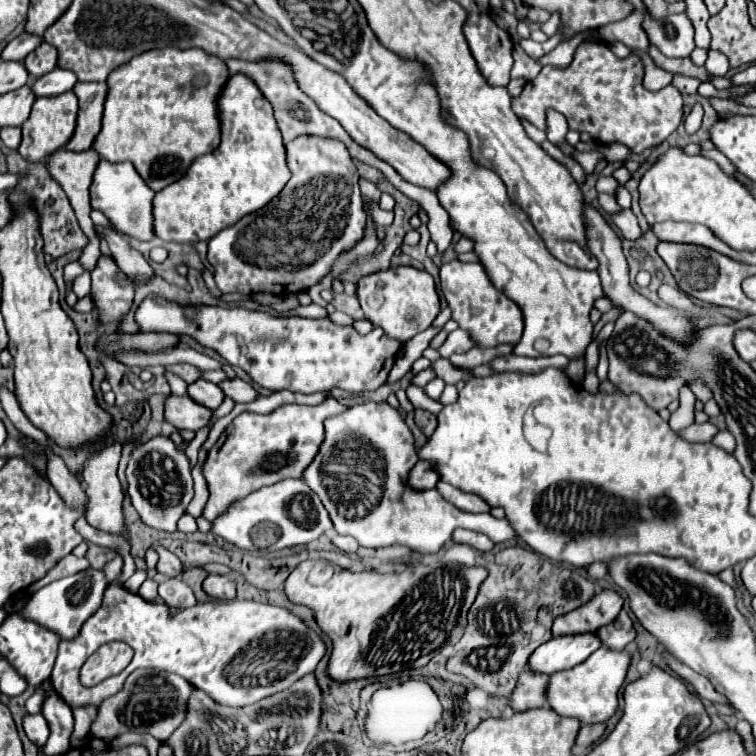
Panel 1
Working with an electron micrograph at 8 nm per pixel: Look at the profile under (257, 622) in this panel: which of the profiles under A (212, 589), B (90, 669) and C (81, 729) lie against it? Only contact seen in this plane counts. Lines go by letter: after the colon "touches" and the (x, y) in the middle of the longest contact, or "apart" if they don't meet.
A: touches (224, 600)
B: touches (109, 675)
C: touches (86, 704)

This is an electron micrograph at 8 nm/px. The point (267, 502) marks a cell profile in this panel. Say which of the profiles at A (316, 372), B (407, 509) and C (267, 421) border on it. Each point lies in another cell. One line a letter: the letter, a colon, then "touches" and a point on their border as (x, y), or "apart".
A: apart
B: touches (320, 499)
C: touches (254, 491)

